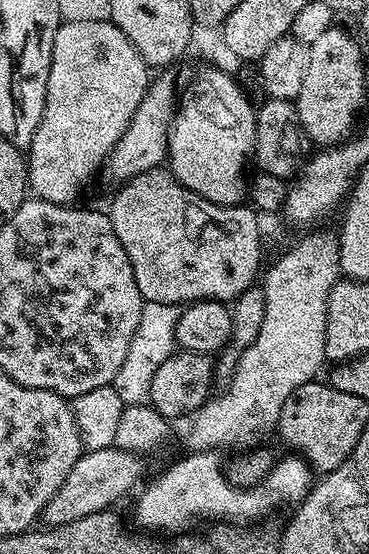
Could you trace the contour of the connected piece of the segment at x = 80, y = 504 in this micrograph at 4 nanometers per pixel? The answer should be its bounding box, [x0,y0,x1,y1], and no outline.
[43,447,142,526]

